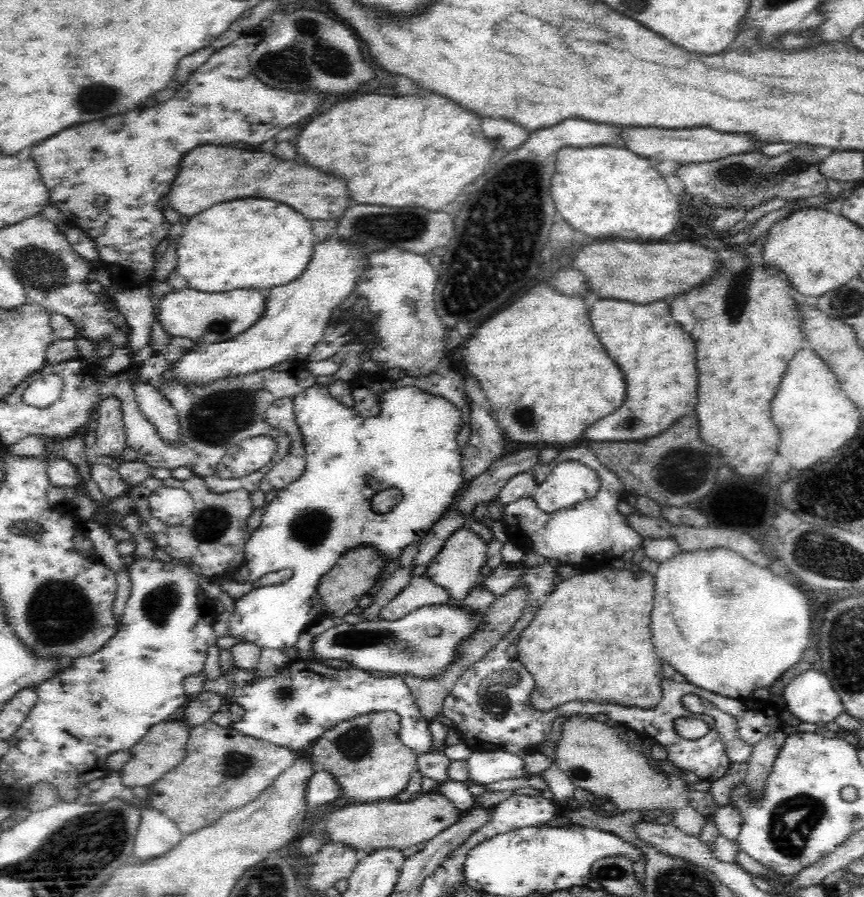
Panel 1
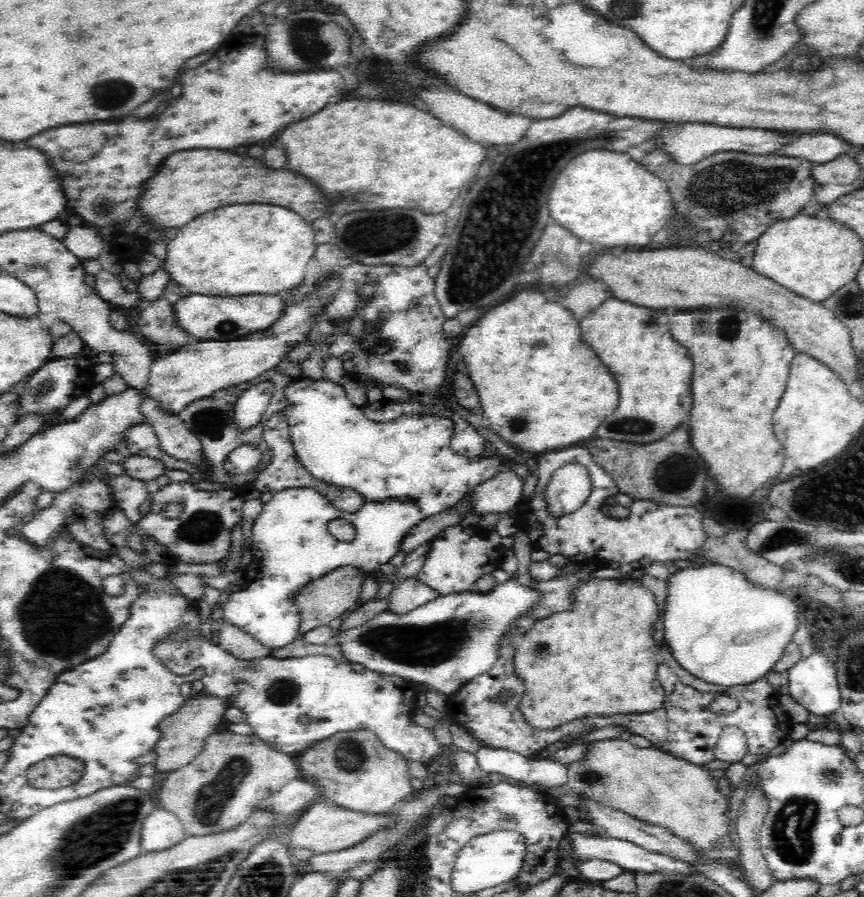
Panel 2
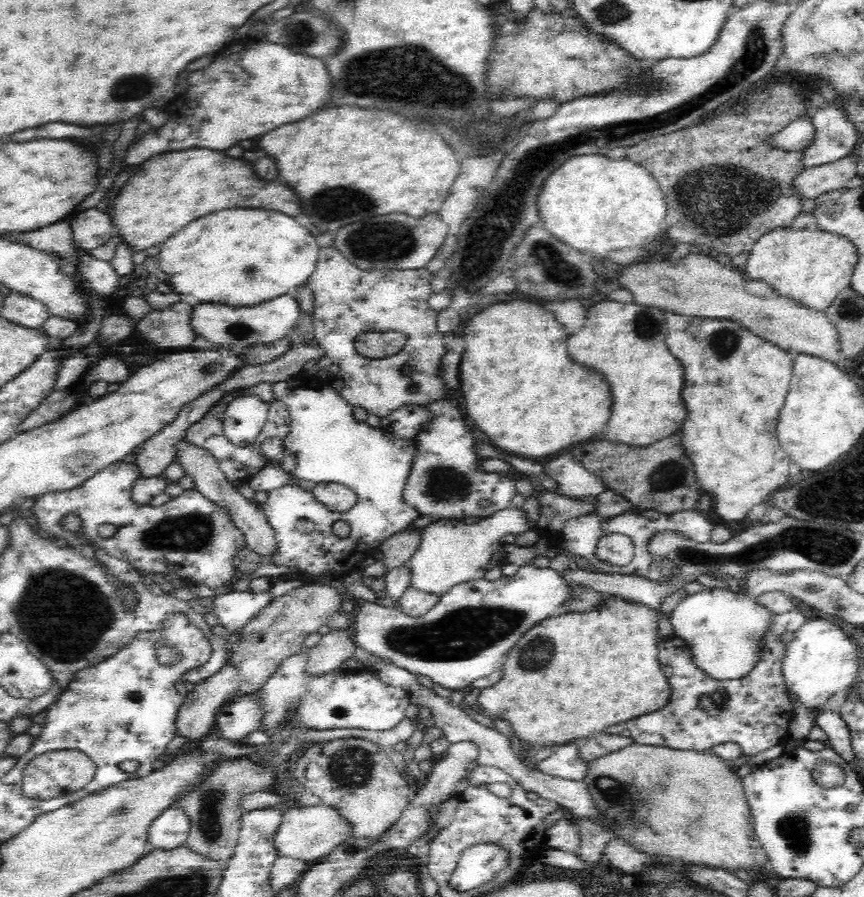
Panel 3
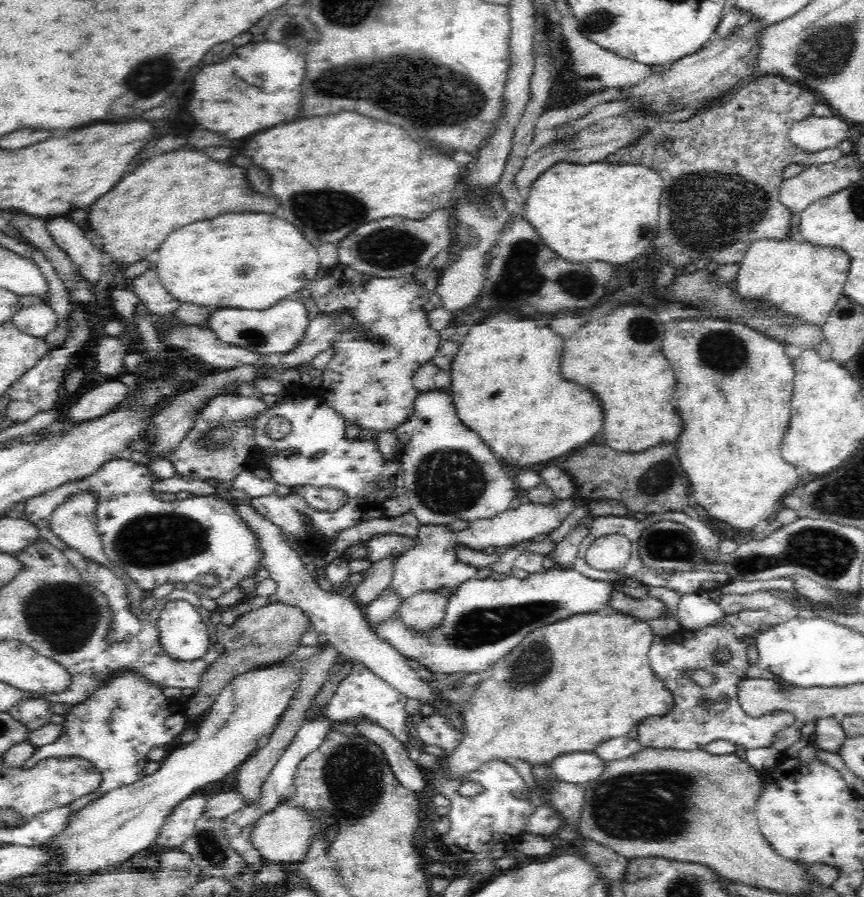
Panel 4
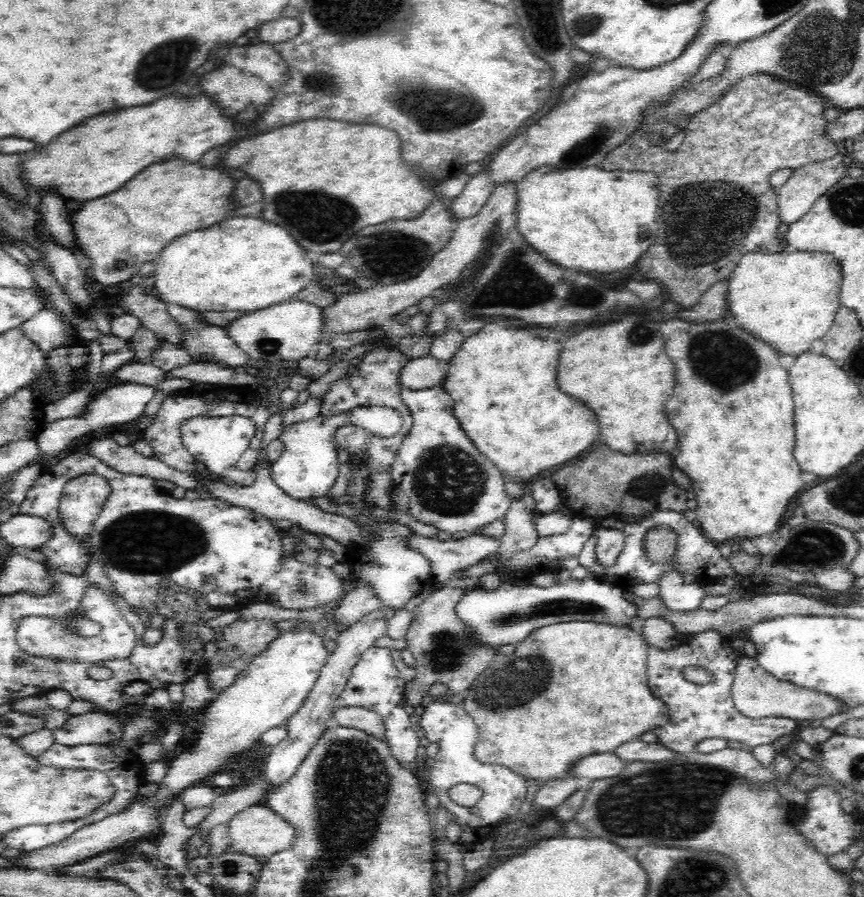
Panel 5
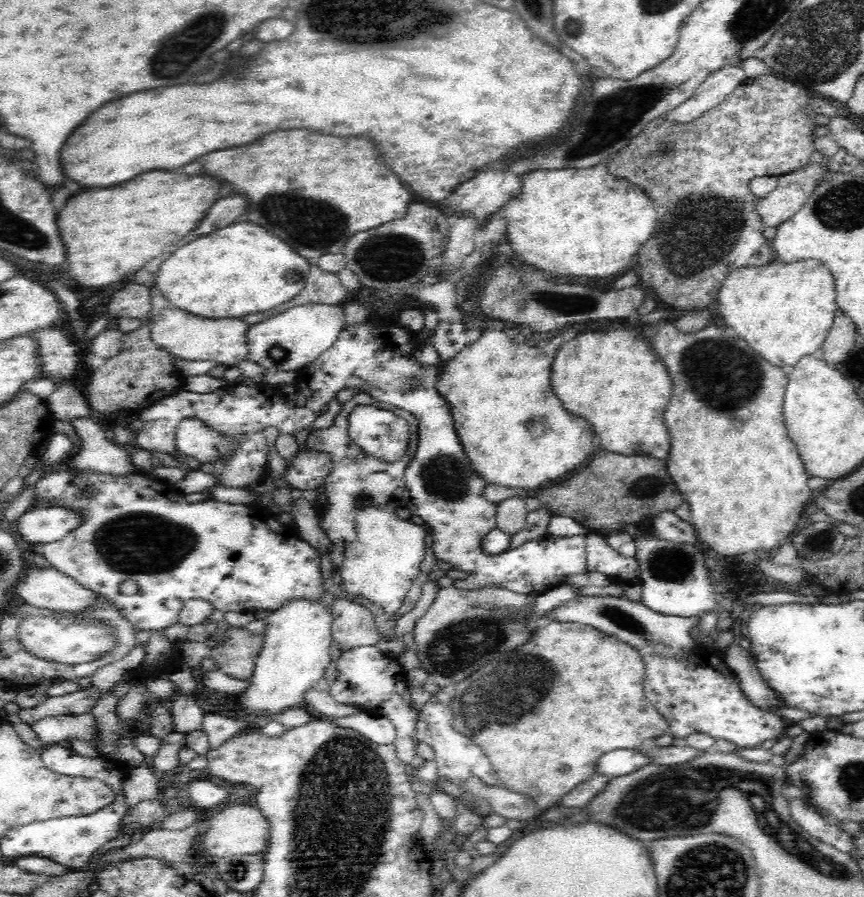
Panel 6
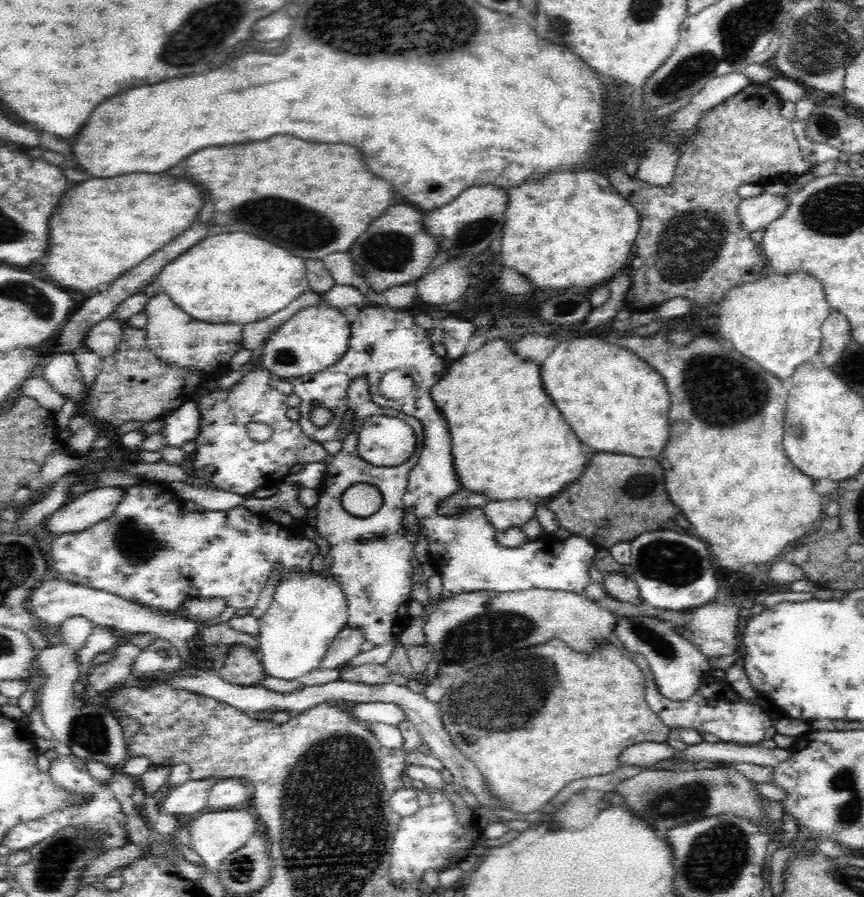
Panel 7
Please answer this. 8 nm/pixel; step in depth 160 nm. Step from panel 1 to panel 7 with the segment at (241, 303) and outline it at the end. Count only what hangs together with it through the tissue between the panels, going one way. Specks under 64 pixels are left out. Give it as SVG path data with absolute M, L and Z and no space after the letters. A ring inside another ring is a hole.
M306 307L281 324L263 348L263 364L276 378L291 380L333 367L347 353L351 323L340 309Z

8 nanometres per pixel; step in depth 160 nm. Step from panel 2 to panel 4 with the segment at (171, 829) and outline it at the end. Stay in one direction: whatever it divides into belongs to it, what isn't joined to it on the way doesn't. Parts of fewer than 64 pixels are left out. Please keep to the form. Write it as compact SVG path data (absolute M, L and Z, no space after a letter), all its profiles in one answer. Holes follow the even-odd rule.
M202 790L188 796L186 800L182 800L166 819L157 838L157 843L172 849L184 844L184 840L192 836L195 831L196 821L204 813L207 800L208 798L204 796Z

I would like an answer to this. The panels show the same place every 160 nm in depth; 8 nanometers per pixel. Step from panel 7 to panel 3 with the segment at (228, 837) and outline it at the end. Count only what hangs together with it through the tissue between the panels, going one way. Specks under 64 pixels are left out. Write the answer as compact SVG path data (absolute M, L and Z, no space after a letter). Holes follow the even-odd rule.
M328 805L290 807L282 812L279 830L275 832L275 847L279 856L296 857L317 862L336 850L350 838L351 824L336 809Z

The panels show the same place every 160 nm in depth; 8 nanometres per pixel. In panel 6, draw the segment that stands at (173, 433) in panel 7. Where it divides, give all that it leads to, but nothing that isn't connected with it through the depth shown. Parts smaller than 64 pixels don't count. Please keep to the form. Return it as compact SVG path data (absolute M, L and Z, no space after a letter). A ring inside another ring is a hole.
M184 418L178 425L175 434L175 444L178 451L188 456L194 456L200 463L212 463L216 459L230 456L230 439L206 426L197 418Z

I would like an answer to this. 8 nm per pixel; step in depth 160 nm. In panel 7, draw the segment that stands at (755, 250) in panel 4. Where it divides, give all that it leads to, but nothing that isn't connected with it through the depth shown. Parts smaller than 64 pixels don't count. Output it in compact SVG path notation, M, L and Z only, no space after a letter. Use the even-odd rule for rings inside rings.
M767 273L727 292L718 310L718 333L740 355L756 360L778 378L790 378L800 364L810 362L819 354L821 328L831 311L820 280L812 275Z

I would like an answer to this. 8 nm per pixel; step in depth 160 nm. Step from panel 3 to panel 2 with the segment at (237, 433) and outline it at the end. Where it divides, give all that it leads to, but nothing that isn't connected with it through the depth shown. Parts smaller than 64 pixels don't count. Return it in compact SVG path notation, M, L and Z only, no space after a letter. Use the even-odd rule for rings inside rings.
M258 382L242 392L234 404L234 429L242 434L256 426L270 406L274 383Z

